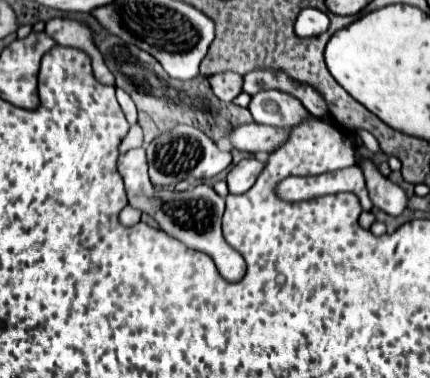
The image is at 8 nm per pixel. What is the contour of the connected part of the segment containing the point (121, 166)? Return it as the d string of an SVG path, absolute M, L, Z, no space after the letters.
M142 147L130 149L128 153L122 153L118 157L118 173L124 179L128 203L132 207L140 209L142 213L152 215L158 221L162 231L176 237L186 247L208 253L214 259L222 277L226 277L228 281L240 281L244 277L246 263L244 263L242 255L236 253L234 249L230 249L230 245L222 237L220 221L222 221L222 213L224 213L224 199L210 185L200 183L190 191L174 191L174 189L160 189L158 191L158 189L154 189L148 179L146 151Z

